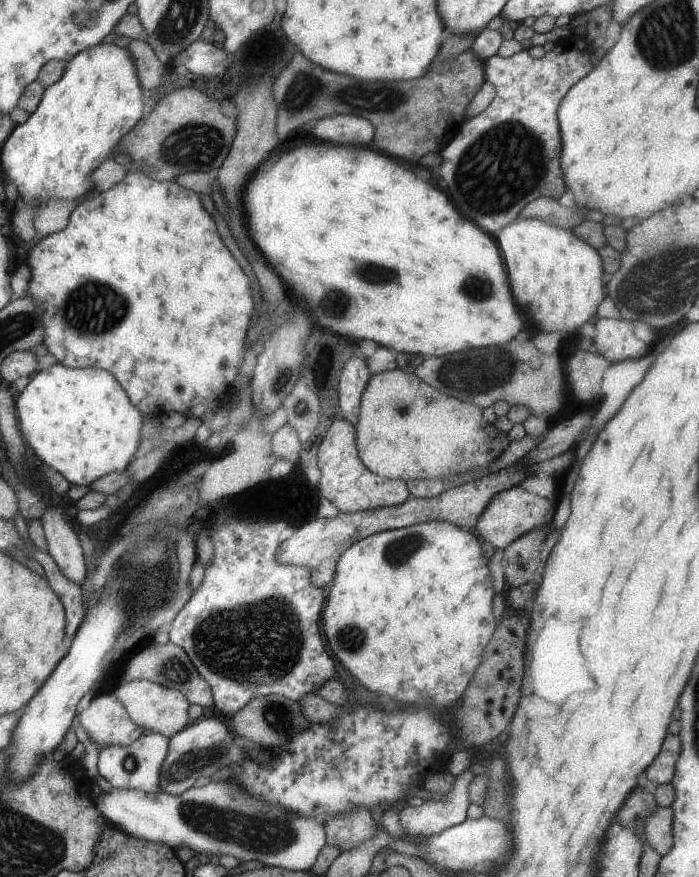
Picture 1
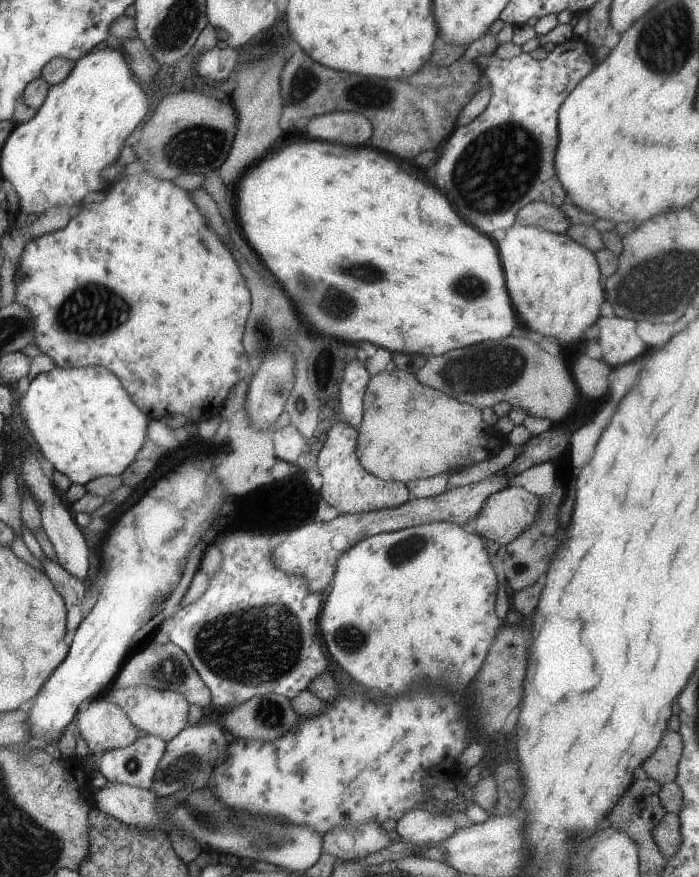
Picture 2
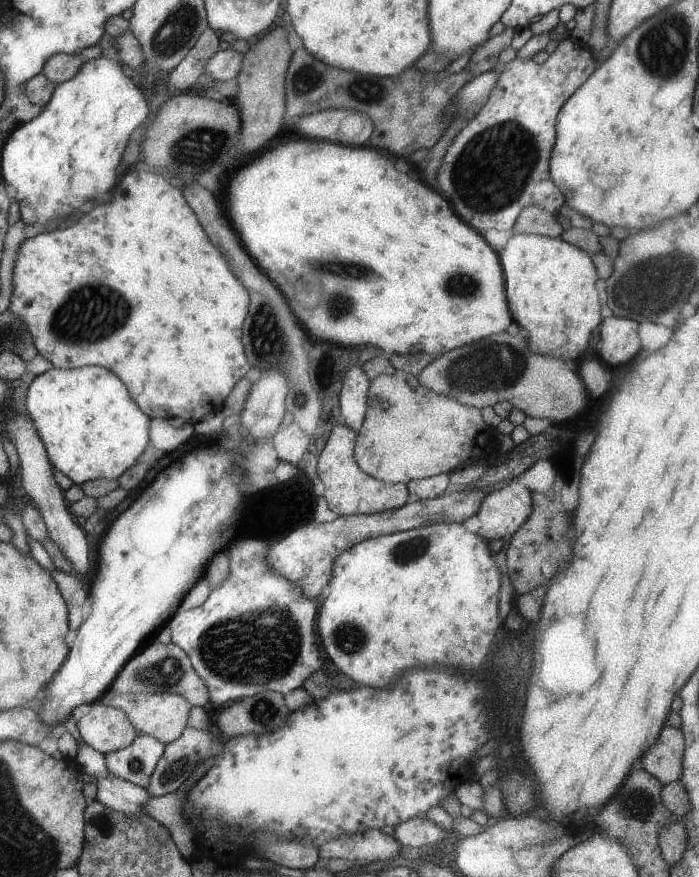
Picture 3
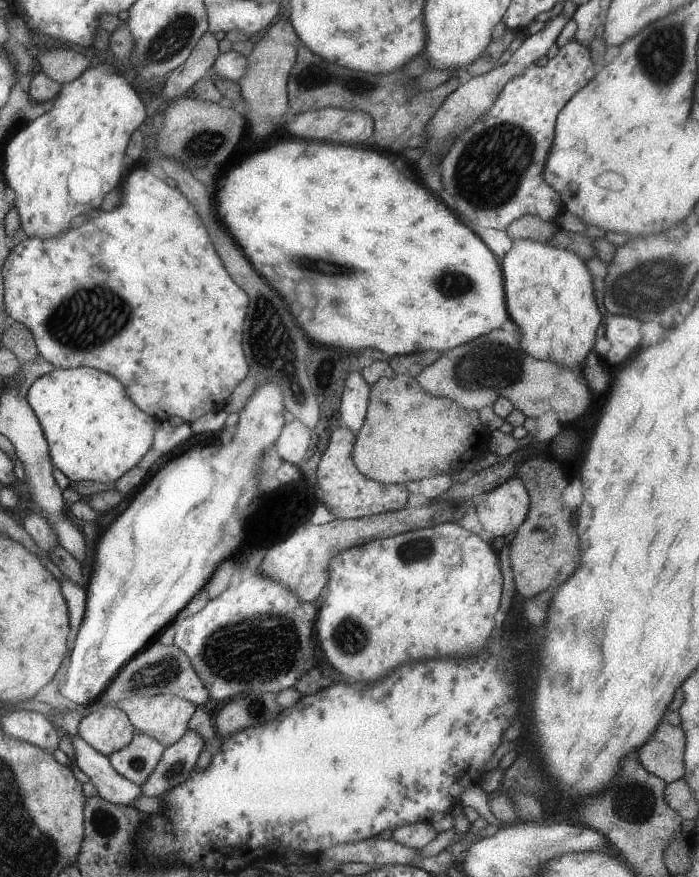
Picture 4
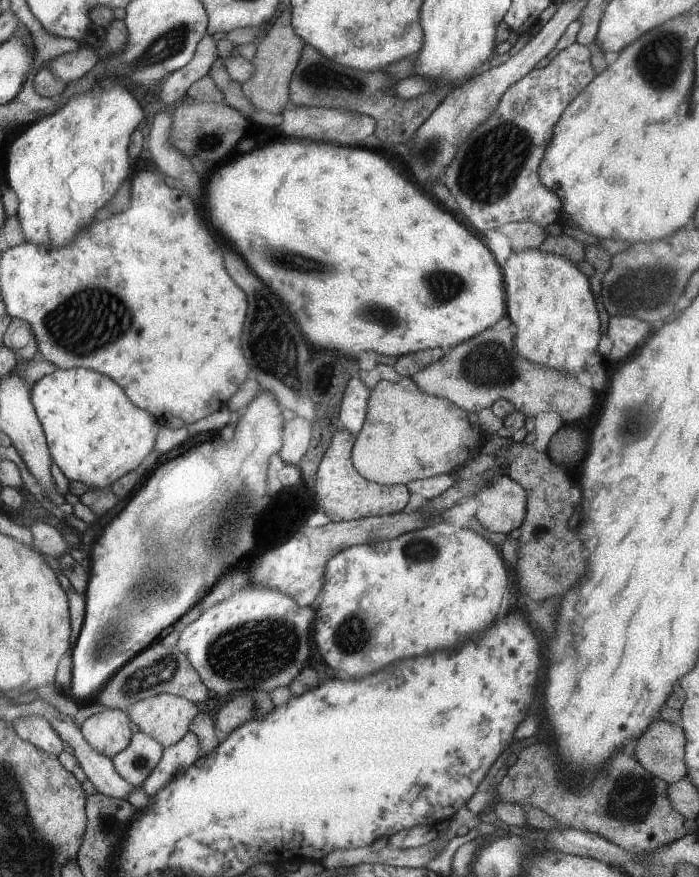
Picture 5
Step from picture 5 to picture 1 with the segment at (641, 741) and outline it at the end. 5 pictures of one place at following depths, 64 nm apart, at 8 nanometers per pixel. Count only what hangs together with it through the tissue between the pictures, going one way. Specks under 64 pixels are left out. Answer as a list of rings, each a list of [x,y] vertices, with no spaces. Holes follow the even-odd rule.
[[[671,734],[665,736],[657,758],[653,758],[653,762],[645,768],[647,780],[657,785],[670,782],[674,775],[674,766],[680,753],[680,746],[681,743],[677,736],[671,736]]]

